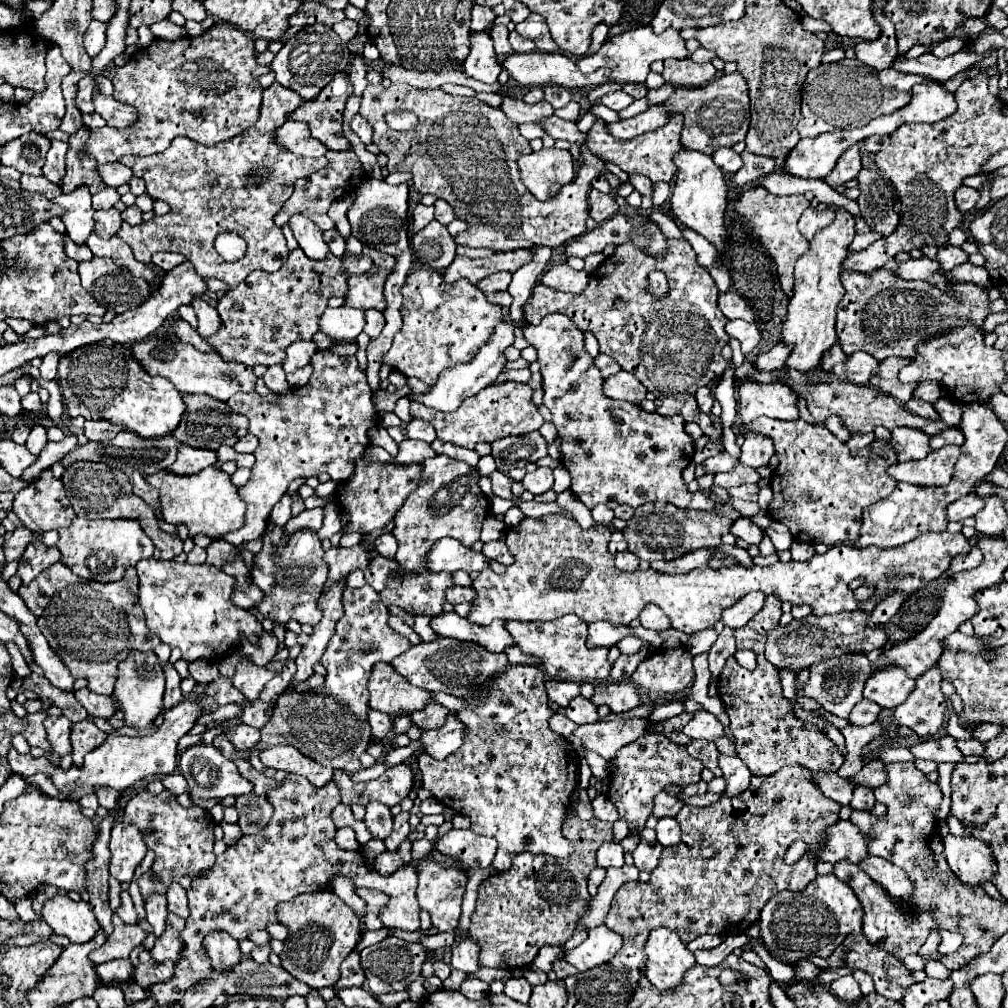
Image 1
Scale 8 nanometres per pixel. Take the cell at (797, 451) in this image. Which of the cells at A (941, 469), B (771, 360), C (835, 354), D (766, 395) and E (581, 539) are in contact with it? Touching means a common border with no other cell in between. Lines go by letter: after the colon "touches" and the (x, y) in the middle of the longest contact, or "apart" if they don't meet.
A: touches (889, 475)
B: apart
C: apart
D: touches (768, 417)
E: touches (842, 543)

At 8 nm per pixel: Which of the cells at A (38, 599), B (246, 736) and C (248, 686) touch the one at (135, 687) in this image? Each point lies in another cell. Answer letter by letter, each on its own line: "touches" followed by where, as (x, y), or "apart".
A: touches (124, 659)
B: apart
C: apart

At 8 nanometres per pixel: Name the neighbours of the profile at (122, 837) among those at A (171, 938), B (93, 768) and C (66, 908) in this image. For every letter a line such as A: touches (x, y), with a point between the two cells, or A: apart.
A: apart
B: apart
C: apart

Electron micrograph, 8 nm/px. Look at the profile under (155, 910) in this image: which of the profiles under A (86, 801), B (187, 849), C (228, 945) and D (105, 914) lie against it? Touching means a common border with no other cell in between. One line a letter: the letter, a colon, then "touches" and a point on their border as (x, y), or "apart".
A: apart
B: touches (155, 893)
C: apart
D: apart

